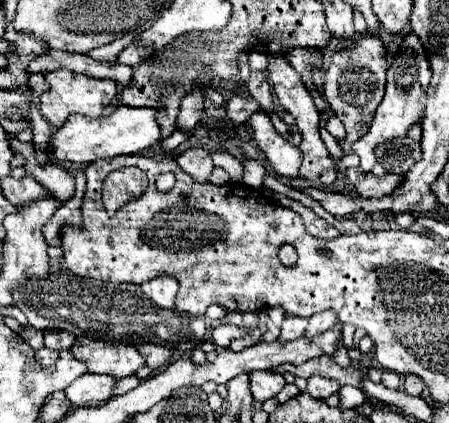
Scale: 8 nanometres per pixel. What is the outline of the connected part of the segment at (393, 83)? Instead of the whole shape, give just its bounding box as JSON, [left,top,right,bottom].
[353,32,431,172]

